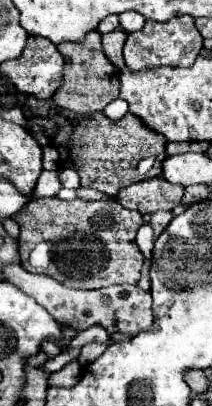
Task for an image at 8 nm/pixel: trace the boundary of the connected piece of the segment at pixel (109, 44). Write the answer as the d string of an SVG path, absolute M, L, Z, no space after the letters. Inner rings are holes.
M116 29L116 31L112 31L112 33L102 35L102 47L104 47L104 53L106 53L106 57L108 57L118 69L124 69L122 47L124 47L126 37L128 37L128 33L122 31L122 29Z

